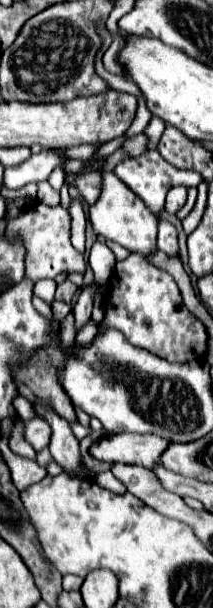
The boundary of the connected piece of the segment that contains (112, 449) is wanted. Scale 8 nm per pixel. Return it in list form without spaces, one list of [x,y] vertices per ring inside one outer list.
[[[119,433],[105,435],[89,447],[91,457],[107,463],[125,463],[125,465],[141,465],[153,467],[159,463],[161,451],[169,445],[167,439],[157,435],[139,435],[139,433]]]

